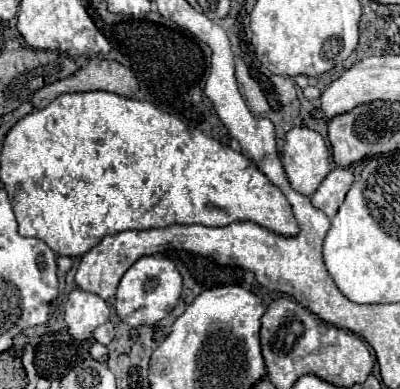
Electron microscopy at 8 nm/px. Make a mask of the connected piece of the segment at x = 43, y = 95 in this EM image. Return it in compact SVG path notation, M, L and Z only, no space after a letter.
M92 58L86 68L80 68L70 78L58 80L54 84L36 90L32 94L32 104L34 108L42 108L64 92L88 92L88 90L106 90L130 98L138 90L138 80L132 74L132 70L122 66L120 62Z

